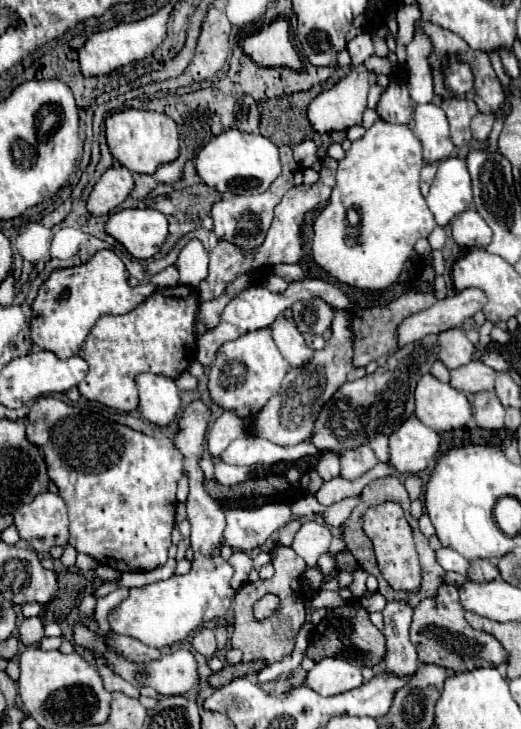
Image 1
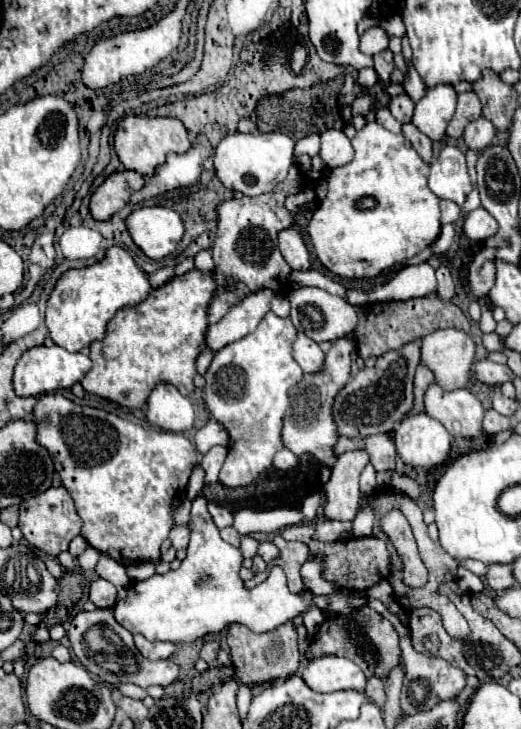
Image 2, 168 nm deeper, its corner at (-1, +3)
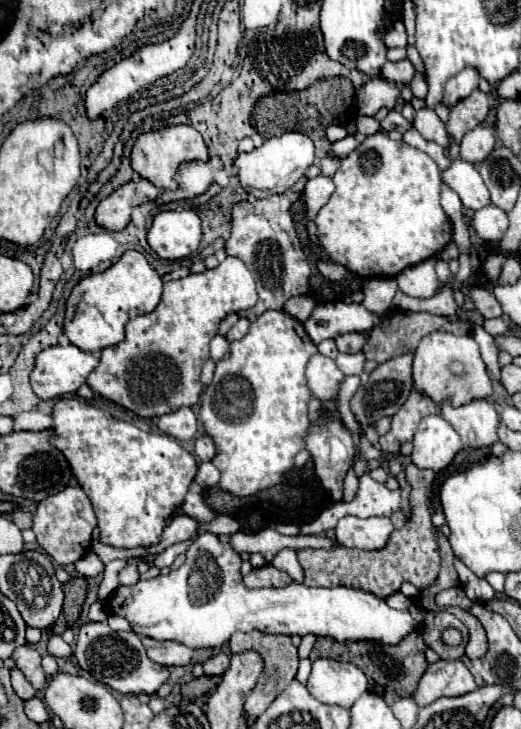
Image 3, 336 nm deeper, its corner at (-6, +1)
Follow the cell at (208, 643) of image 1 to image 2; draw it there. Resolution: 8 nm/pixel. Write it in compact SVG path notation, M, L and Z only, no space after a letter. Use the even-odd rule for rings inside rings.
M206 641L204 647L202 647L202 651L200 651L200 657L202 657L206 663L214 665L212 661L216 661L216 653L218 653L218 649L220 649L220 643L218 643L218 641Z

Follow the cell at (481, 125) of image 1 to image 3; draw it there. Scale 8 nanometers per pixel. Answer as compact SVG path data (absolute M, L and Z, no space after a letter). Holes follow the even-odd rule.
M477 125L473 131L469 131L463 137L463 141L459 143L461 159L467 163L473 163L473 165L481 163L491 153L493 147L495 147L493 129L487 129L483 125Z

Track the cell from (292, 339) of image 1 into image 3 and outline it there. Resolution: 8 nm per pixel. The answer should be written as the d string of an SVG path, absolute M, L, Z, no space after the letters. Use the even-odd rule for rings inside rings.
M321 353L313 355L313 359L307 365L307 387L311 395L315 395L321 401L335 399L343 379L345 375L339 371L335 361Z

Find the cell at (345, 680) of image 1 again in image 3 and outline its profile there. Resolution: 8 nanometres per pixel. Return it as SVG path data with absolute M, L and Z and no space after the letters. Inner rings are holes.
M317 659L313 663L307 689L321 703L349 709L367 691L367 679L353 663Z

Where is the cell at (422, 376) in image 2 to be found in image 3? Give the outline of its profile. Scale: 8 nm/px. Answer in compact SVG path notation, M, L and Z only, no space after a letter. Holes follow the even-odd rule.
M413 391L397 415L391 417L391 429L379 437L383 453L399 453L401 445L413 439L419 421L433 413L437 413L437 405L429 397Z

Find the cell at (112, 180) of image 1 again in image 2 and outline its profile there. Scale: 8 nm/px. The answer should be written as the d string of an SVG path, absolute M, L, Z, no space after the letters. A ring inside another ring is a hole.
M116 171L112 173L90 197L90 213L98 221L110 219L116 211L120 211L128 201L130 195L142 189L144 177L136 171Z

